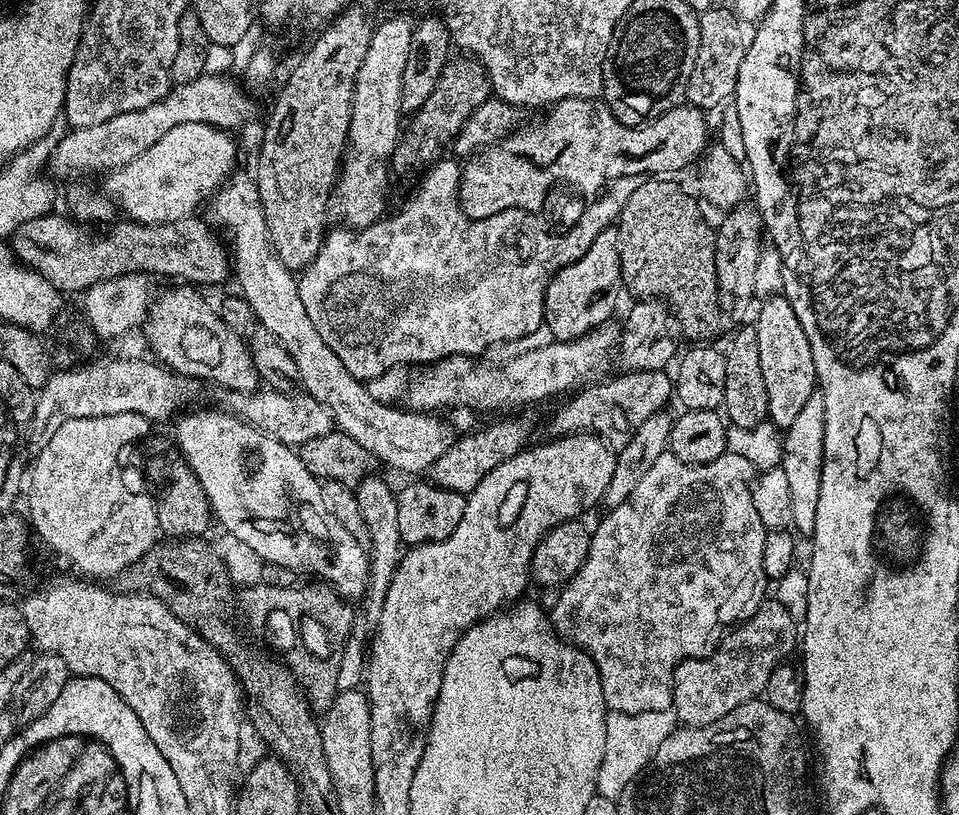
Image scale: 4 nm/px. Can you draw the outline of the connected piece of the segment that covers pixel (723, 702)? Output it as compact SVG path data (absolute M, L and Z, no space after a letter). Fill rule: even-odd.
M725 636L722 643L712 651L711 656L702 659L690 658L684 660L674 670L674 686L672 688L672 709L676 712L677 721L690 728L701 728L718 722L718 718L726 718L730 710L742 706L746 702L765 695L770 673L762 666L754 666L754 648L734 648L734 638Z

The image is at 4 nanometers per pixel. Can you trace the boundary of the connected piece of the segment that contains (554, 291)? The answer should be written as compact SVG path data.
M604 226L589 239L588 247L575 260L567 261L553 272L544 295L544 324L557 341L577 340L613 319L612 311L620 292L620 229Z

